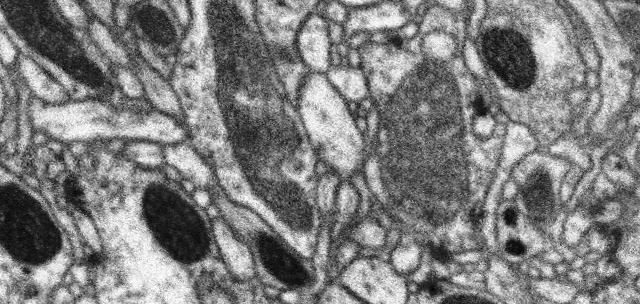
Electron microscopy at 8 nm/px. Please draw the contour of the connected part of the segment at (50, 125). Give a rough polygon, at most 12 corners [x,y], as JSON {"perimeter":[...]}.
{"perimeter":[[31,95],[31,131],[63,144],[189,141],[167,114]]}

